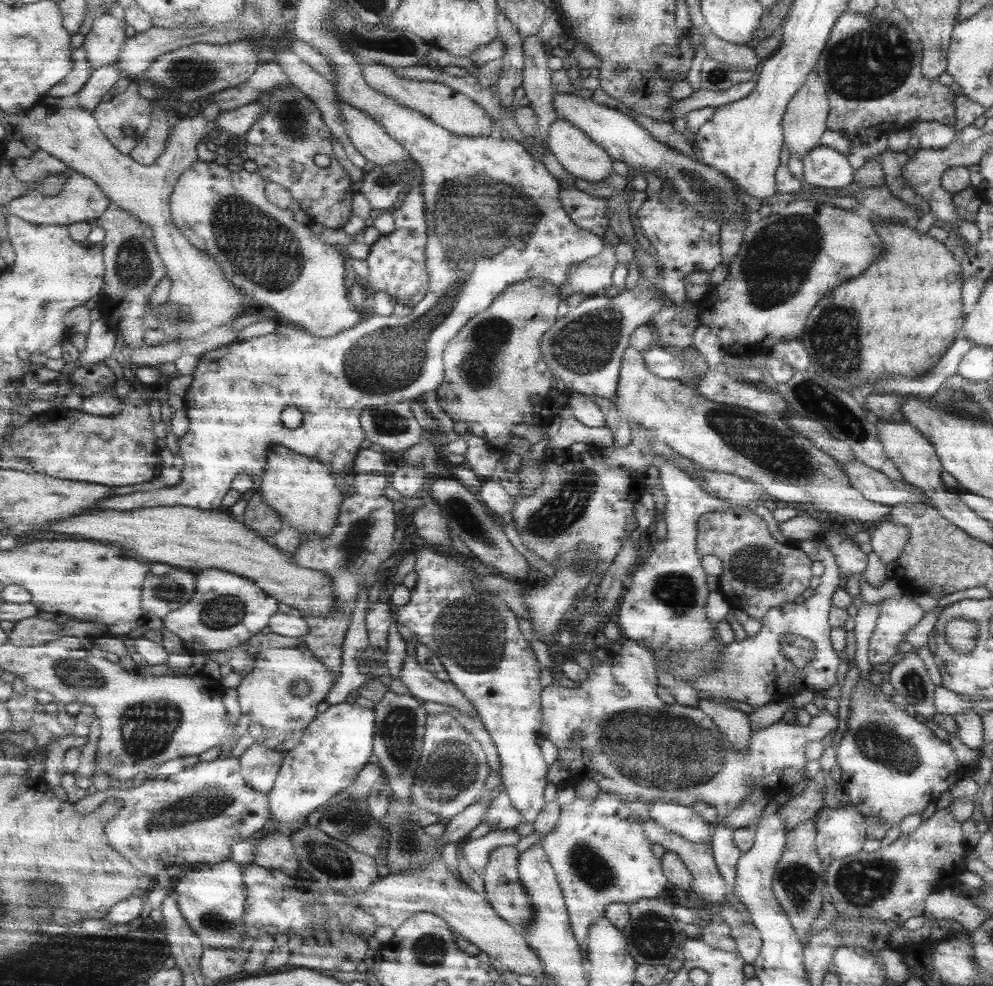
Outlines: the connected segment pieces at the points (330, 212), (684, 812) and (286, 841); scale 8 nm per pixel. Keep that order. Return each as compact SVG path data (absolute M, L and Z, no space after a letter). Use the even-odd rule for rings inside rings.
M285 86L257 100L256 104L268 108L268 113L258 119L246 135L247 153L258 166L260 175L269 183L280 184L301 204L312 218L332 229L342 229L354 215L354 182L346 168L336 160L334 134L314 101L297 86ZM325 154L332 164L322 168L316 164L316 156Z
M665 800L648 804L648 814L666 830L685 838L688 842L711 842L715 827L706 822L691 806L684 806Z
M274 832L259 841L256 864L270 870L282 870L286 875L297 878L301 869L298 849L285 832Z

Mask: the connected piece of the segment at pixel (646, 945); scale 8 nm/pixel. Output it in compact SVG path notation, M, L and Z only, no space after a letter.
M662 895L657 898L642 898L629 904L629 921L623 926L622 932L626 937L630 954L637 964L665 964L668 966L678 952L683 948L687 939L685 923L672 915L674 904L664 900Z

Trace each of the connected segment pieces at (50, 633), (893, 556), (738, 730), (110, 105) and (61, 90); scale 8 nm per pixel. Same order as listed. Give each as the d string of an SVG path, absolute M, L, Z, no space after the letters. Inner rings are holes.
M35 617L18 623L9 635L9 641L19 647L33 647L45 645L66 636L78 636L78 638L103 636L107 631L105 624L95 622L76 621L73 618L52 621Z
M890 518L882 519L870 530L873 551L884 566L894 564L906 546L908 533L907 528L894 524Z
M707 695L700 696L696 706L712 719L718 731L730 741L736 752L745 754L752 735L752 728L748 715L739 709L734 709L725 703L715 703Z
M137 79L129 88L110 101L103 102L95 111L98 123L109 140L126 155L140 145L141 137L146 137L154 123L154 101L144 98ZM134 124L138 137L126 137L124 126Z
M80 47L75 50L75 67L69 78L58 84L51 90L48 96L64 98L64 96L72 96L79 94L80 91L90 82L93 77L95 68L90 62L87 48Z

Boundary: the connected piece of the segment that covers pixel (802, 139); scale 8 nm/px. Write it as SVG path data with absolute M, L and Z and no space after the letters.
M815 68L806 77L805 83L790 99L782 120L783 143L792 157L804 159L810 151L821 146L821 137L828 130L829 100L826 85L816 74Z

